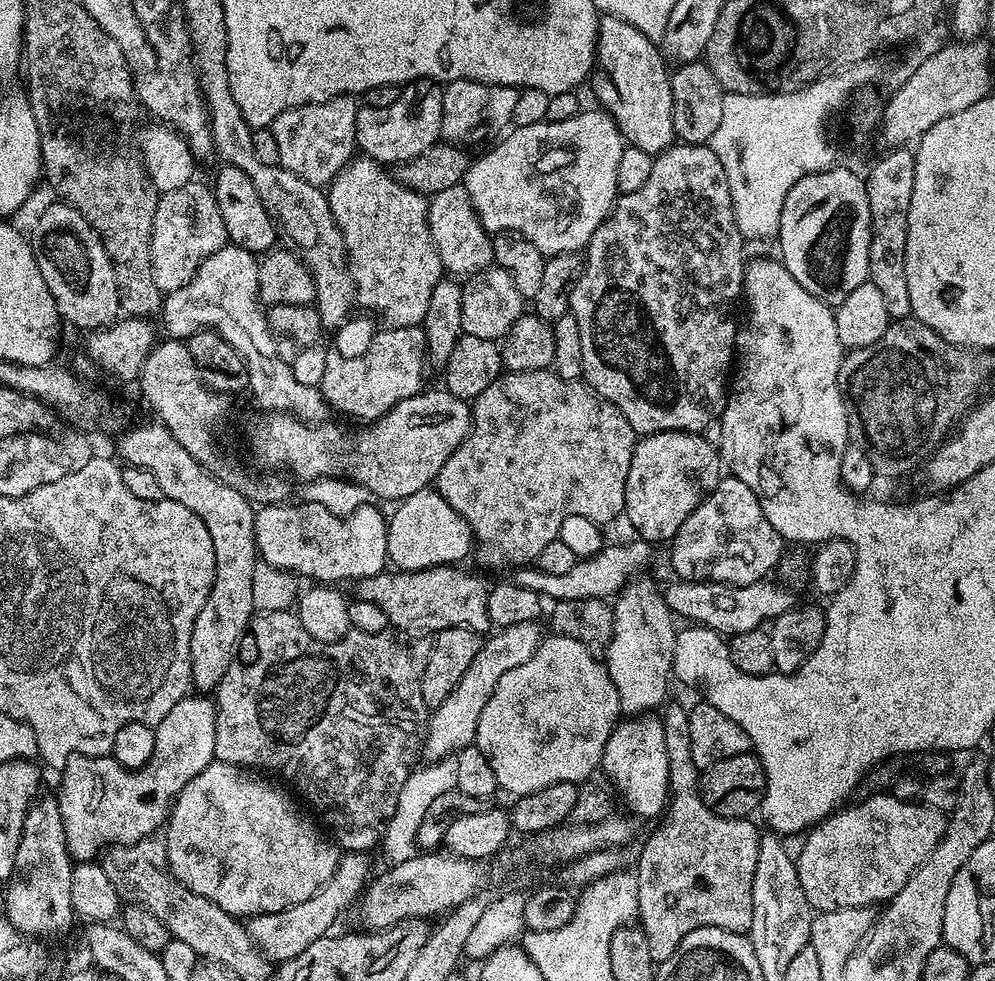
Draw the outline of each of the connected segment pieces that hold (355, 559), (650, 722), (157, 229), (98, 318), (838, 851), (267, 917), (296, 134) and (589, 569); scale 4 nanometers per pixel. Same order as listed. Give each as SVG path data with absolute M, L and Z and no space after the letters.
M285 502L261 507L256 513L256 551L259 559L272 568L295 574L297 577L309 576L312 582L358 582L363 576L373 576L385 571L389 563L386 550L388 521L385 513L375 508L375 503L364 504L347 517L335 516L324 506L305 502Z
M641 714L621 719L606 742L600 768L612 779L613 786L620 791L625 806L629 808L627 811L633 817L659 817L665 811L670 795L666 738L662 738L661 717L656 714Z
M189 182L186 186L178 186L178 190L163 193L154 210L152 227L152 269L154 269L154 282L158 282L160 293L167 294L189 284L200 269L202 261L224 247L227 238L226 226L222 226L222 214L218 214L215 191L209 185L207 188L204 184Z
M55 202L36 220L36 229L30 232L32 252L38 262L38 270L42 270L42 278L50 290L50 294L56 299L56 305L60 311L61 321L73 324L76 328L91 330L93 328L106 328L109 324L116 323L121 315L118 302L118 282L114 278L114 266L102 246L100 236L82 218L82 214L71 204Z
M891 794L870 797L853 805L853 808L841 807L811 829L806 835L806 846L802 846L802 854L795 861L802 890L805 891L810 907L816 912L872 908L892 900L898 890L902 890L902 886L906 886L909 878L920 869L922 862L930 858L944 836L946 816L939 808L899 800Z
M344 852L341 855L334 874L306 902L298 902L286 910L263 912L261 916L253 916L246 927L250 938L259 952L263 952L273 962L296 960L306 946L318 942L318 938L329 935L336 924L336 919L361 899L362 893L370 883L373 875L369 857L362 852Z
M335 96L326 102L300 104L274 118L270 126L281 154L279 165L317 186L331 185L336 175L353 159L356 147L357 101L352 96Z
M632 538L629 544L612 544L604 546L593 556L579 559L573 569L563 574L546 574L535 566L522 566L513 571L511 583L534 590L550 600L577 600L578 598L594 598L608 600L615 597L629 580L641 575L644 568L652 560L653 545L647 540Z

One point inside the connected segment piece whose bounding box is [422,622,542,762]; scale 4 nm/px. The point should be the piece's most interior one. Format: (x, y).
(453, 724)

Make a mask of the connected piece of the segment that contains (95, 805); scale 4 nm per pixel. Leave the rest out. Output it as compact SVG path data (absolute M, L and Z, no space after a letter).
M189 694L182 697L174 706L174 710L170 710L170 714L166 714L166 718L162 718L162 722L155 725L156 741L154 742L154 754L150 758L150 762L145 768L133 770L131 768L122 767L119 762L113 760L111 755L107 756L72 756L68 759L67 764L62 769L64 777L60 780L60 792L58 791L58 799L60 801L60 814L62 816L62 826L64 827L64 838L68 847L68 855L76 862L88 862L93 859L92 856L103 853L105 850L117 846L119 844L137 844L139 840L149 839L153 834L165 827L166 821L170 815L170 809L176 803L176 798L180 791L192 781L195 776L202 774L202 770L206 770L206 766L216 760L216 751L214 750L214 732L216 730L216 701L204 694Z

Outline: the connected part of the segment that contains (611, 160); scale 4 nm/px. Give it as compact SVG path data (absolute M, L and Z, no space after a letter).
M581 110L574 118L566 118L566 122L548 120L534 126L513 127L505 140L498 141L489 152L469 163L462 183L489 234L522 234L534 242L545 257L587 249L590 238L616 203L618 158L622 158L626 147L626 141L612 117L603 110L595 111Z

